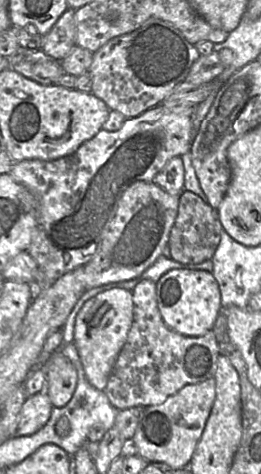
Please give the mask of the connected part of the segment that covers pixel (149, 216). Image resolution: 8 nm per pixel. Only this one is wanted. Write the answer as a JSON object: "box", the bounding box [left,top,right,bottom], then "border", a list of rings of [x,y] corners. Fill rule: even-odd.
{"box":[83,182,179,290],"border":[[[153,182],[132,183],[122,193],[115,214],[101,237],[96,253],[83,266],[86,290],[141,276],[162,255],[168,245],[170,231],[177,217],[178,205],[179,196],[169,194]]]}

